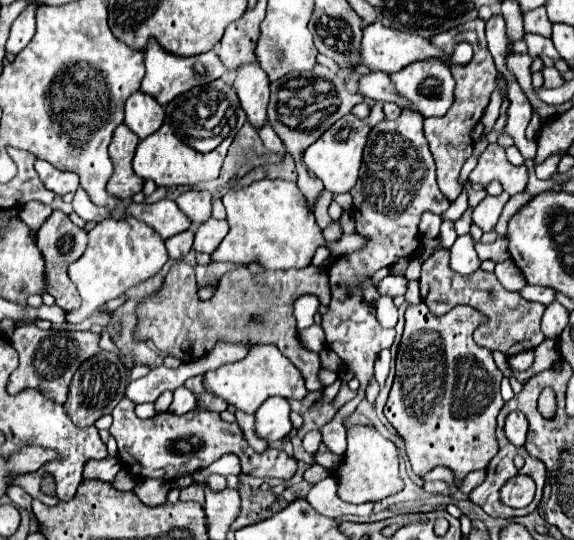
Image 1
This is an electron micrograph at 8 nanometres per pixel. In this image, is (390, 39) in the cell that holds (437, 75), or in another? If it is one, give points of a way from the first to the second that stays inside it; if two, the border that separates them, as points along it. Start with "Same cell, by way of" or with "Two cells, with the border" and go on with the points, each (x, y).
Two cells, with the border (390, 75), (400, 72), (400, 70), (407, 68), (410, 64), (431, 59), (440, 60), (445, 67), (451, 69)

